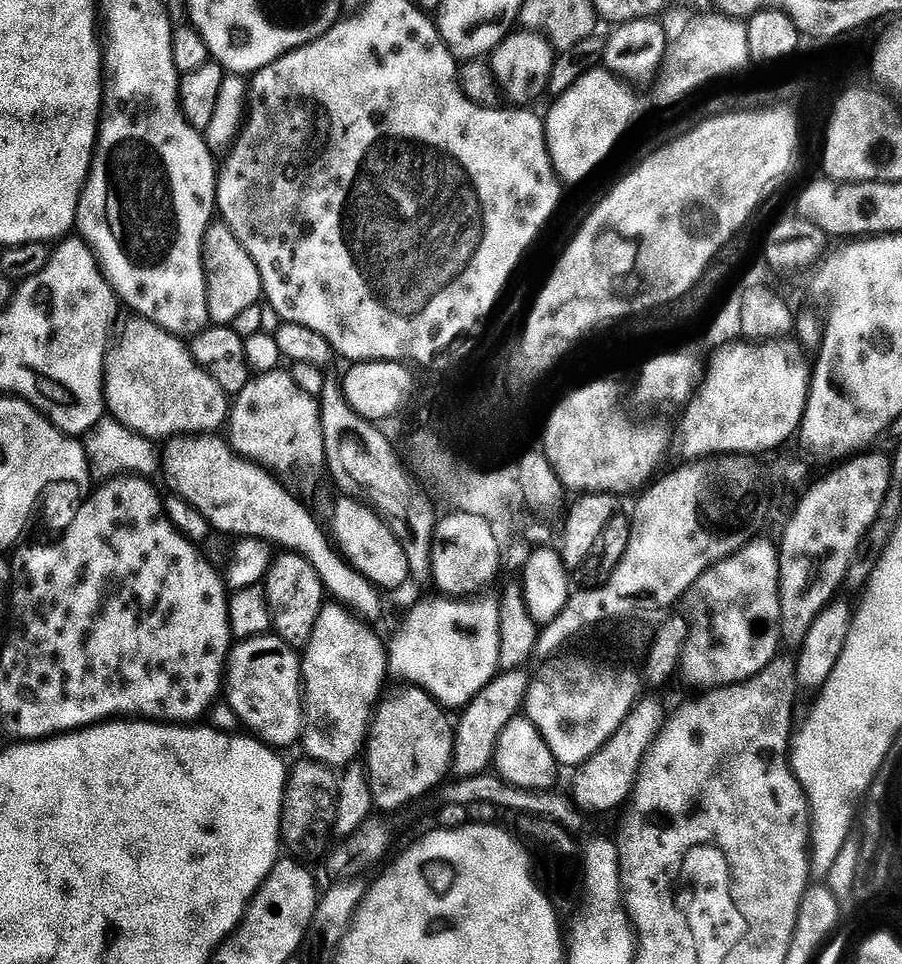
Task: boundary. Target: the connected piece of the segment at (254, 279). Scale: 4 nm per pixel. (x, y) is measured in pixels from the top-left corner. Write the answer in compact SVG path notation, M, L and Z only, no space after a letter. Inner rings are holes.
M210 234L204 240L204 276L208 279L208 314L216 326L232 326L243 312L261 303L264 287L258 266L246 254L242 242L230 234Z

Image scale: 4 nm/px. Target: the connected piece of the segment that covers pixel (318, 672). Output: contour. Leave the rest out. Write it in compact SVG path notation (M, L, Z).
M339 602L325 603L322 614L314 628L308 647L302 652L302 688L306 709L306 723L302 733L302 745L307 759L332 770L344 770L353 763L356 755L361 755L374 709L381 699L384 676L389 675L388 654L385 641L380 641L371 632L369 625Z

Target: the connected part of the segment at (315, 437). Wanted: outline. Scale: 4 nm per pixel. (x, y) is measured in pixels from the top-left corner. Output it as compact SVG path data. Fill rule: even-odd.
M275 372L269 378L260 378L256 386L248 383L233 401L229 411L229 445L237 456L259 465L265 472L276 478L290 476L297 481L304 472L312 472L312 456L316 452L325 452L325 438L322 437L322 424L319 401L295 386L293 379L282 379Z

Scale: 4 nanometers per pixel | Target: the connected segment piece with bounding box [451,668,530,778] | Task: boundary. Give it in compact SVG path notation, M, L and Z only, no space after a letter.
M524 668L501 671L459 713L460 721L457 719L454 724L451 762L457 777L483 776L493 767L502 730L506 730L511 720L517 719L519 712L516 711L524 708L524 697L528 694L530 683L530 676L526 673Z

